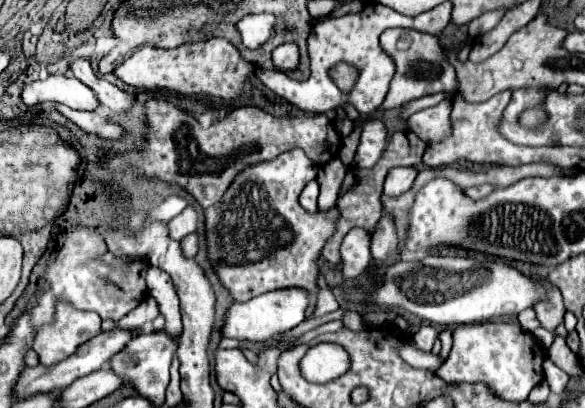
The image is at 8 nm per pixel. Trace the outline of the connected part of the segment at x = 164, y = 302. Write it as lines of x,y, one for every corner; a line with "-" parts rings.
152,266
148,270
146,284
148,284
148,294
156,298
158,306
160,306
160,314
164,314
164,318
166,318
164,328
172,334
172,338
176,338
182,332
182,322
180,322
178,294
174,290
172,278
166,272

